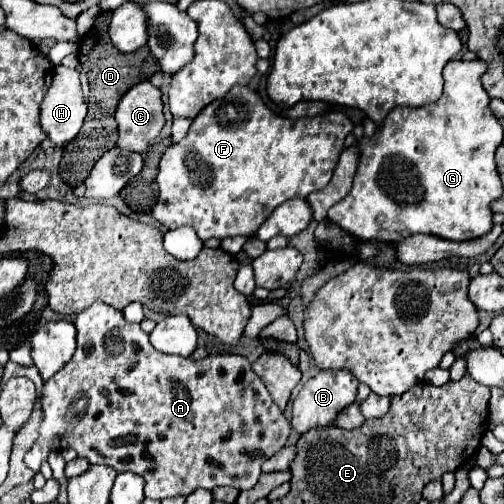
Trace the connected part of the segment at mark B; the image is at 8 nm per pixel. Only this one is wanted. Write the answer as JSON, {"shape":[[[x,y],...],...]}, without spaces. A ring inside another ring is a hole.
{"shape":[[[321,370],[317,376],[305,382],[299,396],[293,404],[293,428],[301,434],[319,428],[319,426],[331,426],[339,412],[355,402],[357,396],[357,384],[355,376],[349,370]]]}

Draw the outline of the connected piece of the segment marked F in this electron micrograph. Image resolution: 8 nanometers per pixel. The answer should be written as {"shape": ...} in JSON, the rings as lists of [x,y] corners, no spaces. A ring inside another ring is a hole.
{"shape":[[[233,86],[229,94],[209,102],[209,106],[193,118],[191,128],[181,142],[171,144],[163,152],[157,174],[159,198],[151,214],[169,230],[185,224],[193,226],[201,240],[255,234],[277,206],[295,196],[307,198],[307,194],[327,186],[351,130],[351,120],[339,110],[315,118],[291,120],[277,116],[267,108],[261,96],[247,86]]]}

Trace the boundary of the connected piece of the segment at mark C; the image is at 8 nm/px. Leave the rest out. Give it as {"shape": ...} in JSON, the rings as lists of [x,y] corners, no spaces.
{"shape":[[[149,80],[135,84],[121,98],[121,102],[117,106],[117,112],[115,112],[115,118],[117,118],[117,124],[119,124],[119,140],[117,140],[117,146],[123,148],[123,150],[131,150],[131,152],[143,154],[149,148],[149,144],[155,140],[155,136],[161,132],[163,124],[165,124],[161,90],[155,88]]]}

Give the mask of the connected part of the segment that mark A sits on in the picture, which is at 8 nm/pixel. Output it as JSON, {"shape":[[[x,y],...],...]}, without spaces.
{"shape":[[[95,302],[75,318],[77,352],[73,360],[49,378],[41,390],[43,422],[39,438],[25,454],[25,464],[39,472],[53,450],[75,448],[93,464],[105,464],[117,472],[129,470],[145,478],[145,498],[189,496],[197,488],[233,486],[247,490],[261,476],[261,464],[279,452],[291,434],[291,424],[273,404],[265,384],[253,372],[251,362],[239,354],[213,354],[201,360],[157,352],[139,324],[123,318],[123,312]]]}

